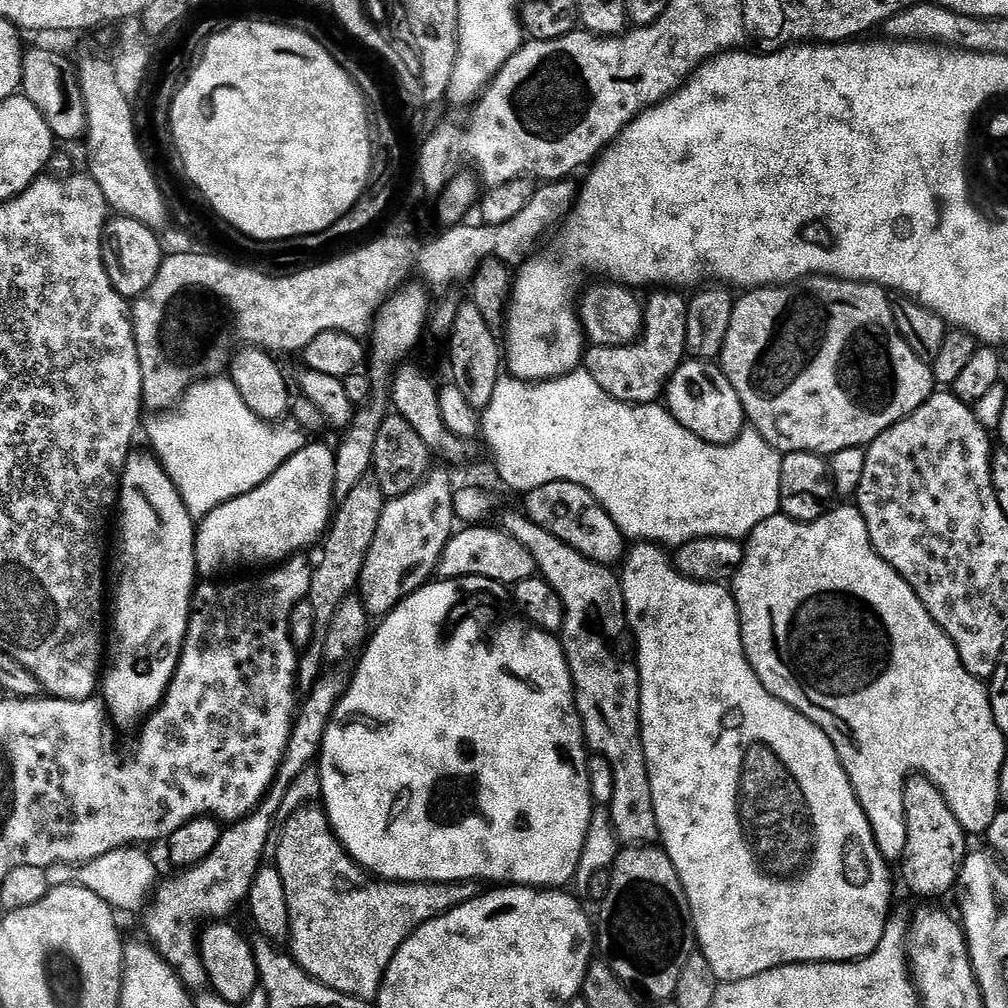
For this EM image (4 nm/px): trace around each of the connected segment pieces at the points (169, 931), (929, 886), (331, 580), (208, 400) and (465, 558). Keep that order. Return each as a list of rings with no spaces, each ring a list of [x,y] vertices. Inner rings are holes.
[[[280,790],[273,791],[261,800],[255,812],[233,823],[229,827],[232,829],[215,841],[211,854],[201,864],[195,864],[176,874],[180,876],[159,885],[154,903],[144,912],[142,921],[149,936],[147,939],[182,981],[194,984],[205,981],[206,973],[199,952],[201,935],[209,925],[227,921],[228,915],[247,901],[256,873],[262,867],[259,860],[264,856],[264,847],[272,832],[272,819],[276,811],[284,807]]]
[[[943,791],[918,792],[913,798],[911,795],[910,800],[911,807],[905,813],[907,838],[905,838],[900,848],[902,858],[898,870],[896,869],[896,880],[899,887],[901,884],[908,892],[917,892],[920,896],[936,896],[939,892],[946,891],[951,884],[954,884],[958,876],[958,867],[961,867],[968,858],[970,840],[968,833],[956,820],[956,816],[952,812]]]
[[[361,482],[351,493],[339,501],[330,527],[323,537],[324,549],[320,552],[320,561],[311,569],[312,581],[306,589],[306,600],[312,603],[310,609],[315,623],[326,626],[341,604],[353,595],[360,582],[360,571],[366,554],[374,542],[374,530],[378,530],[378,518],[386,503],[385,497],[378,494],[368,482]],[[373,488],[373,489],[372,489]],[[341,502],[341,504],[340,504]]]
[[[208,378],[192,385],[178,405],[180,416],[160,414],[146,424],[148,440],[152,443],[151,451],[166,474],[172,479],[181,496],[188,515],[192,518],[203,518],[221,504],[250,493],[268,476],[271,476],[280,464],[284,463],[285,453],[275,451],[276,439],[281,429],[274,426],[265,417],[244,407],[238,390],[228,378]]]
[[[468,526],[463,529],[465,532],[460,530],[452,536],[442,564],[443,579],[455,581],[460,578],[456,576],[477,576],[480,580],[493,580],[496,584],[515,586],[518,582],[533,579],[537,575],[538,561],[533,549],[499,527],[488,527]]]

